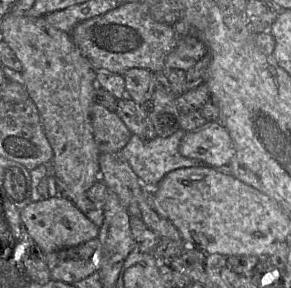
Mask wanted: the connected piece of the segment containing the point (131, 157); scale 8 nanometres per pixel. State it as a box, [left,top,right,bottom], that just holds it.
[120,129,206,188]

